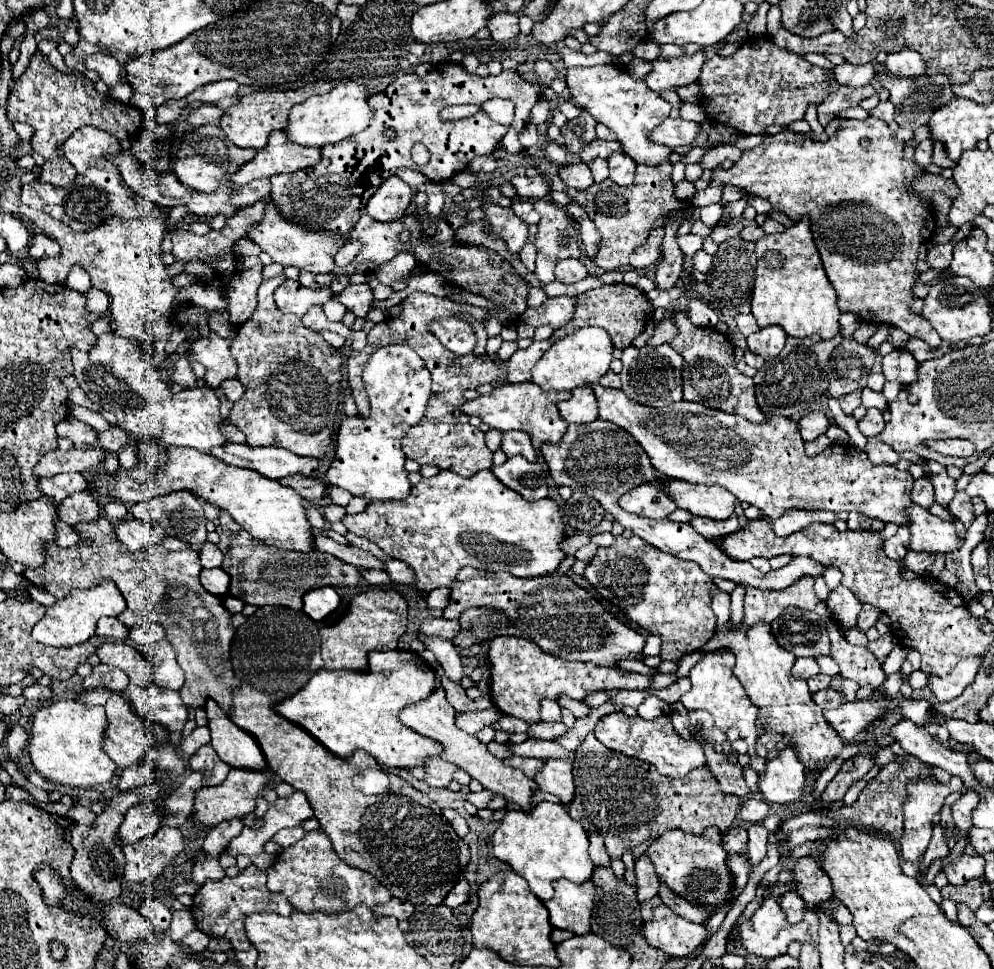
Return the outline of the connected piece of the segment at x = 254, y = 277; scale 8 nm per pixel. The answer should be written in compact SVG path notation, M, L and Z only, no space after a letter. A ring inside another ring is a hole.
M254 264L248 270L238 272L232 282L228 284L228 294L230 294L230 322L234 326L242 326L256 310L256 292L262 282L262 264Z

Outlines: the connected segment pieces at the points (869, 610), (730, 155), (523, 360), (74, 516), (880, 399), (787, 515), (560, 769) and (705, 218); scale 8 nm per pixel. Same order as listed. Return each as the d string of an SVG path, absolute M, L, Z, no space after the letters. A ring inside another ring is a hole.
M862 604L860 616L858 616L858 626L860 626L860 630L864 630L864 632L866 632L868 628L872 628L872 626L876 624L878 616L880 616L880 610L878 610L878 608L868 606L868 604Z
M722 144L722 146L710 148L698 164L700 164L702 170L714 170L714 168L716 168L718 164L722 164L724 160L736 162L740 156L742 156L742 150L738 150L738 148L734 148L734 146L728 146L728 144Z
M550 340L534 342L526 350L516 350L508 364L506 364L506 380L508 382L528 382L530 380L530 370L538 362L538 358L552 346Z
M92 492L72 494L60 506L56 506L56 510L58 510L58 518L70 526L98 518L98 502Z
M862 390L862 404L866 408L878 408L878 410L884 410L888 406L884 394L882 392L874 392L874 390Z
M786 510L778 520L772 522L772 530L776 536L784 538L790 536L802 528L806 528L808 524L822 522L832 524L836 515L833 512L806 512L806 510Z
M546 760L542 770L536 774L534 782L542 792L550 792L558 796L562 804L572 802L572 794L574 794L572 760Z
M710 204L710 206L702 207L700 219L704 224L716 226L720 218L722 218L722 206L720 204Z

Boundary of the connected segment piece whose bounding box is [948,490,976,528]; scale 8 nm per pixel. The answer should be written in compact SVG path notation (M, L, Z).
M964 490L954 496L954 500L952 500L952 504L950 504L948 510L950 510L950 514L954 518L958 518L964 524L964 528L970 528L970 524L976 518L974 516L974 510L972 510L972 498Z

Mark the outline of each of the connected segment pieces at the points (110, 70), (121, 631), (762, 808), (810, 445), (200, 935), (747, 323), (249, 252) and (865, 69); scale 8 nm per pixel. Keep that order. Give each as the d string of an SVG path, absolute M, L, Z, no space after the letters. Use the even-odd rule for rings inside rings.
M104 52L90 54L90 56L86 56L86 68L96 70L110 88L114 88L120 82L122 66L120 66L120 62L114 56L108 56Z
M100 618L98 624L96 624L96 636L126 640L128 638L128 628L116 618Z
M748 798L740 806L740 818L746 822L760 822L768 816L770 806L760 798Z
M823 434L813 442L806 442L804 448L807 456L814 457L820 454L829 444L830 440Z
M192 930L190 934L186 934L186 936L182 938L182 944L184 944L188 950L192 950L192 952L202 952L202 950L208 948L208 940L210 940L210 938L208 938L204 932Z
M740 314L740 316L736 318L736 326L738 326L738 332L740 332L742 336L750 336L752 332L758 330L758 324L756 324L756 320L754 320L752 314Z
M242 238L242 240L236 240L236 254L238 256L258 256L260 248L248 238Z
M844 62L844 64L840 64L840 66L834 66L832 74L834 74L834 78L836 78L842 86L858 88L858 86L866 86L866 84L872 82L874 66L872 66L872 64L854 66L854 64L850 64L850 62Z

